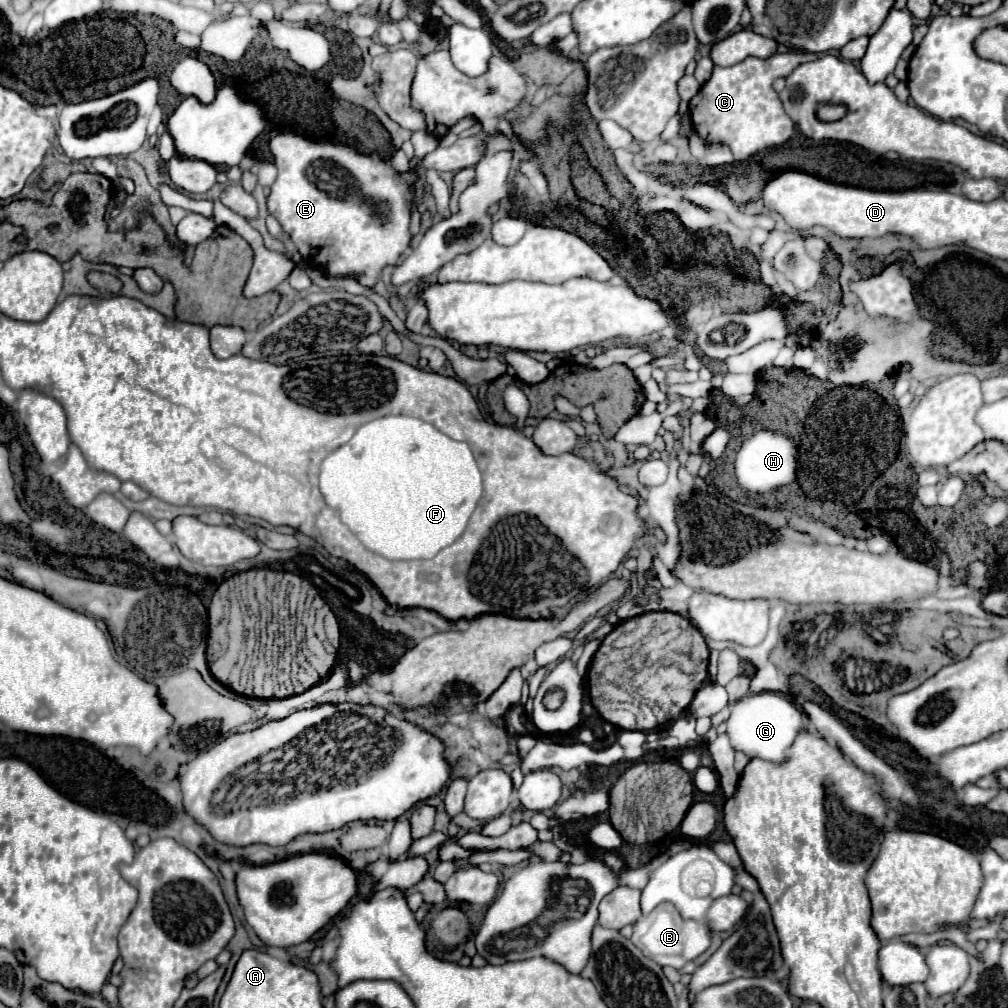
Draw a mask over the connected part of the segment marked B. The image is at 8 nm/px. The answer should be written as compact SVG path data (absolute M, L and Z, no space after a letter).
M668 902L656 906L648 916L642 916L634 924L634 934L632 934L634 946L640 948L644 956L652 958L660 966L674 966L674 968L682 968L686 962L706 952L710 946L710 940L712 938L710 938L710 930L706 924L680 918L680 914Z

